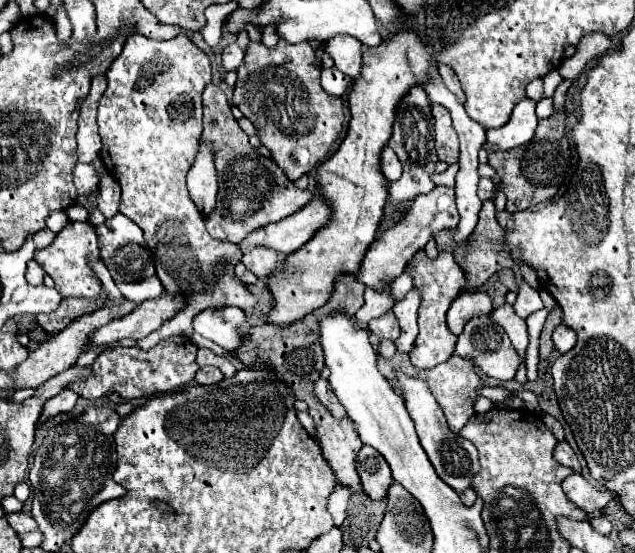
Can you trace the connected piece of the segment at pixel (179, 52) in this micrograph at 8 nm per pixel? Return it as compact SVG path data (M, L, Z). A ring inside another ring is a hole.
M134 34L130 40L126 40L122 54L112 62L106 78L108 88L104 92L104 100L100 100L98 106L98 126L102 136L100 160L122 186L120 212L144 230L144 240L154 252L156 276L160 278L164 290L184 298L184 308L180 308L178 314L166 320L166 324L162 324L156 332L140 340L138 346L142 350L150 350L164 338L192 336L192 320L206 308L236 306L244 312L252 312L258 304L258 298L234 274L240 248L230 242L214 240L206 232L204 216L190 200L186 188L186 174L194 162L202 138L202 92L212 78L208 56L186 34L178 34L174 42L158 42L142 34ZM220 262L226 262L226 266L222 268L222 274L214 274Z

